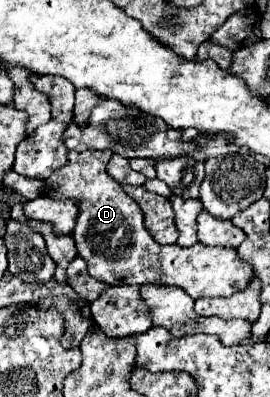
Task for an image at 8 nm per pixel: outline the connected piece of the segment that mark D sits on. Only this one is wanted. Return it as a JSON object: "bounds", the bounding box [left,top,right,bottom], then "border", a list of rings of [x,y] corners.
{"bounds":[44,150,254,300],"border":[[[86,150],[86,152],[68,152],[68,164],[52,172],[48,180],[44,180],[44,194],[50,198],[74,198],[80,206],[80,216],[76,220],[76,228],[72,232],[78,248],[78,256],[82,256],[88,264],[90,276],[96,280],[108,282],[112,286],[120,284],[170,284],[178,286],[184,292],[188,292],[194,300],[204,298],[204,296],[230,296],[238,290],[244,290],[254,276],[250,266],[246,266],[234,248],[226,246],[204,246],[204,244],[194,244],[190,248],[182,248],[178,244],[172,246],[160,246],[152,234],[148,232],[144,224],[144,214],[140,206],[126,194],[122,192],[122,186],[114,182],[108,172],[106,164],[110,160],[112,152],[96,152],[96,150]]]}

